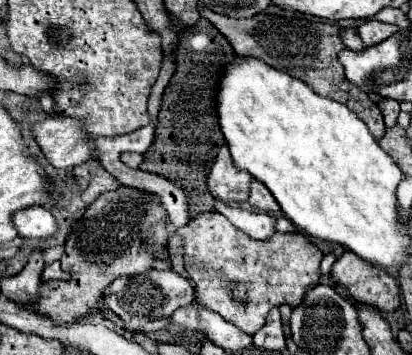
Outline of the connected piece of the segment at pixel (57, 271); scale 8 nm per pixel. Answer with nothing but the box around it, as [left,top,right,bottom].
[42,262,70,282]

